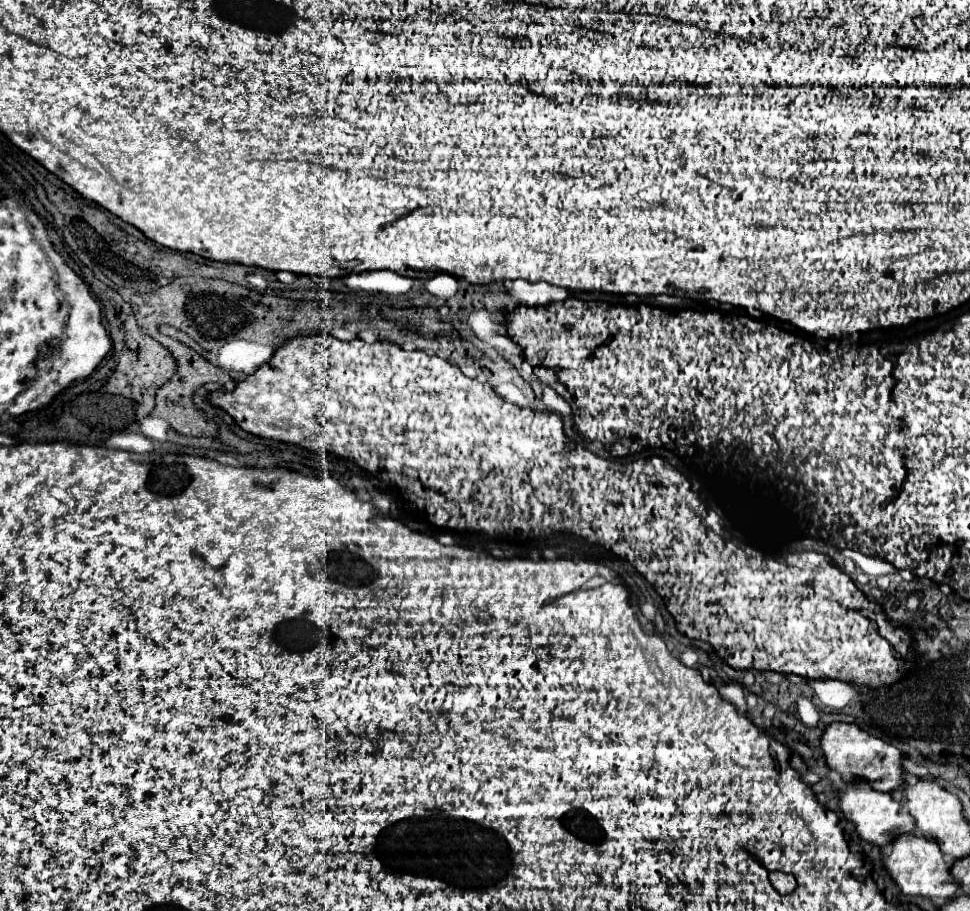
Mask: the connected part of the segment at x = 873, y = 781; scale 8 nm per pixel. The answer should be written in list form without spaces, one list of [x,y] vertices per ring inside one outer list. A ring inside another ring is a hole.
[[[832,722],[830,726],[826,726],[822,738],[820,738],[820,746],[826,758],[826,764],[836,770],[844,782],[852,782],[852,780],[864,780],[868,782],[874,790],[880,792],[892,792],[894,788],[898,788],[902,784],[902,756],[904,752],[900,752],[898,748],[894,748],[892,744],[886,744],[884,740],[870,736],[868,732],[864,732],[862,728],[858,728],[856,724],[846,724],[846,722]]]

